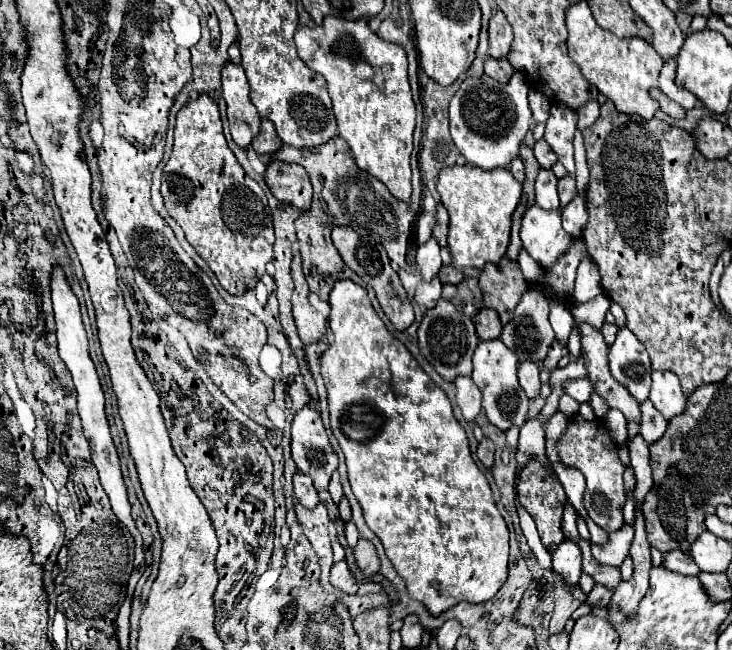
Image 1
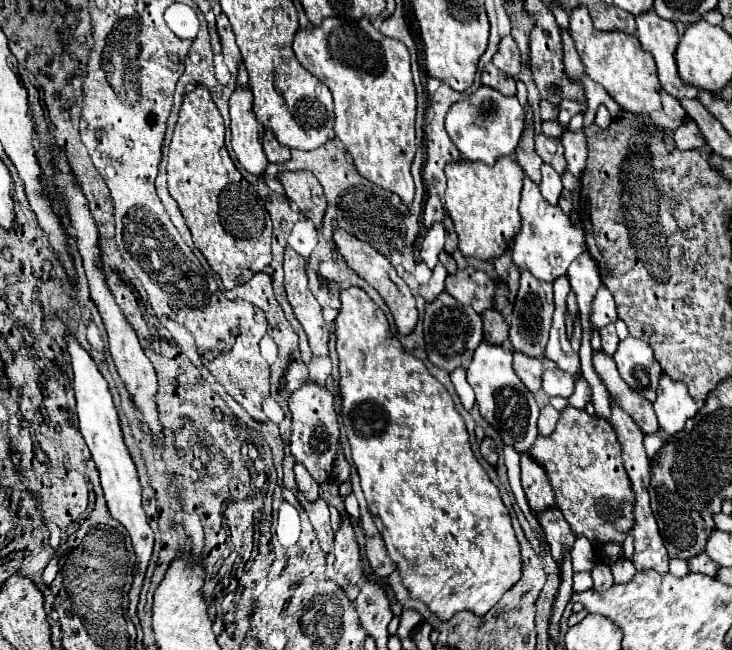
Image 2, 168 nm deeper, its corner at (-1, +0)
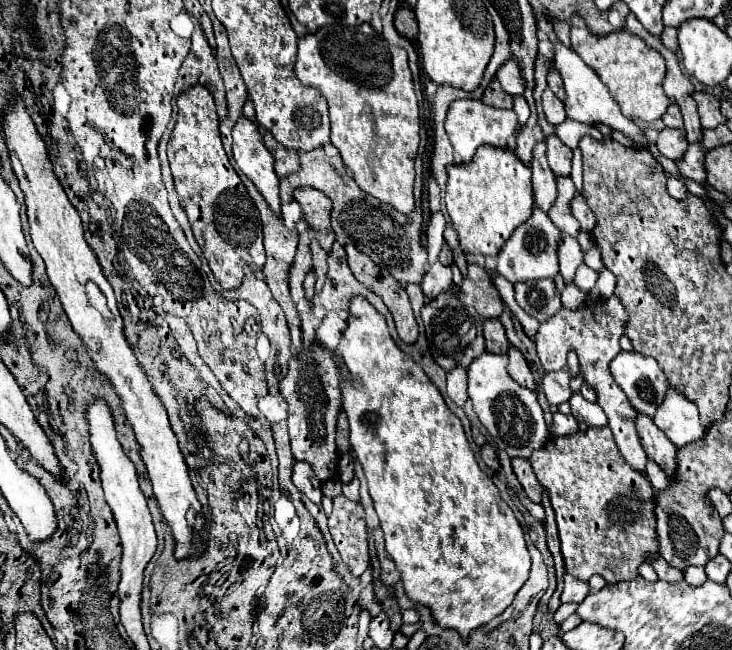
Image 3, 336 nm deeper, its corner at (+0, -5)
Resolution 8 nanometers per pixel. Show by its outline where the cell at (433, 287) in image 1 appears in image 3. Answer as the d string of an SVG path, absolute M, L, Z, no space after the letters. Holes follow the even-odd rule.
M434 262L430 266L430 272L422 280L422 292L428 300L436 298L442 292L448 292L452 286L452 272L448 266L442 266L440 262Z

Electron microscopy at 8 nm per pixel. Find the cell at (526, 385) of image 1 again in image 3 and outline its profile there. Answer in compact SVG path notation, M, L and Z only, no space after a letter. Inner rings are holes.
M514 346L508 350L508 356L510 356L510 362L508 362L508 374L524 388L528 390L534 390L536 384L534 384L534 376L532 376L532 370L530 370L530 364L526 362L526 358L522 356L520 350L516 350Z

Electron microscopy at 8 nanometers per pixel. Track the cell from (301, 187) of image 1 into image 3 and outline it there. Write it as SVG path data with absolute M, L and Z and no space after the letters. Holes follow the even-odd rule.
M298 188L294 190L294 200L300 204L304 212L304 220L312 230L316 230L316 240L318 244L328 252L332 242L334 242L334 232L330 228L330 212L332 212L332 202L328 196L316 188Z

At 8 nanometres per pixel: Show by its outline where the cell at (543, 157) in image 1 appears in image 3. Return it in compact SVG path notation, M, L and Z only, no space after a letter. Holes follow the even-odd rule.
M558 136L546 138L546 158L556 176L570 176L572 166L572 150L558 140Z

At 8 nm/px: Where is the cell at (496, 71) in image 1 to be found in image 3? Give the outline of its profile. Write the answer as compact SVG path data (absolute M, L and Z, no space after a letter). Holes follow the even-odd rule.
M492 80L486 86L482 102L488 106L496 106L496 108L512 108L512 96L508 96L508 92L504 92L504 88L500 86L498 80Z

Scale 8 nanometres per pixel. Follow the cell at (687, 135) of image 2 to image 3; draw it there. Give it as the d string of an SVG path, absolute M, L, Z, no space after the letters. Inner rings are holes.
M664 128L656 140L658 150L670 158L670 160L678 160L680 156L684 156L684 152L688 150L688 140L686 140L686 132L684 130L672 130L672 128Z

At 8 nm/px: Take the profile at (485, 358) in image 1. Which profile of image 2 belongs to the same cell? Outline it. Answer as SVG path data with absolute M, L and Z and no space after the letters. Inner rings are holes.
M483 341L477 347L473 361L467 369L467 381L475 389L477 405L483 419L501 435L503 443L513 447L519 453L527 453L535 443L535 439L539 437L539 431L537 431L539 405L535 403L533 393L515 375L511 361L513 361L511 351L505 351L499 345L489 345Z

